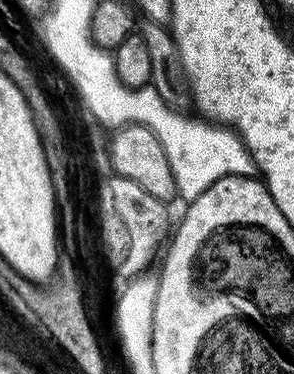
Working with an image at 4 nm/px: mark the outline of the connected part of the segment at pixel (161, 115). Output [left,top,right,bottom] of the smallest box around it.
[122,84,255,203]

